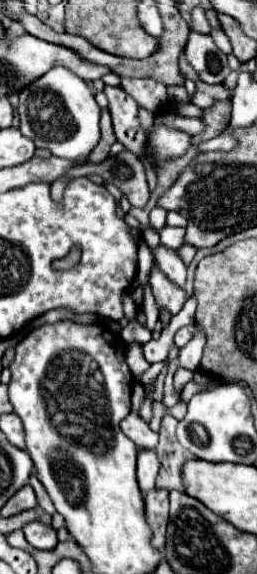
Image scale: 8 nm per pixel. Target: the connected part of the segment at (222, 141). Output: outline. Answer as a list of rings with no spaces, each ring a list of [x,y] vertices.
[[[223,132],[219,134],[217,138],[213,140],[205,140],[197,146],[197,152],[209,152],[209,150],[233,150],[237,144],[237,140],[229,134],[229,132]]]

